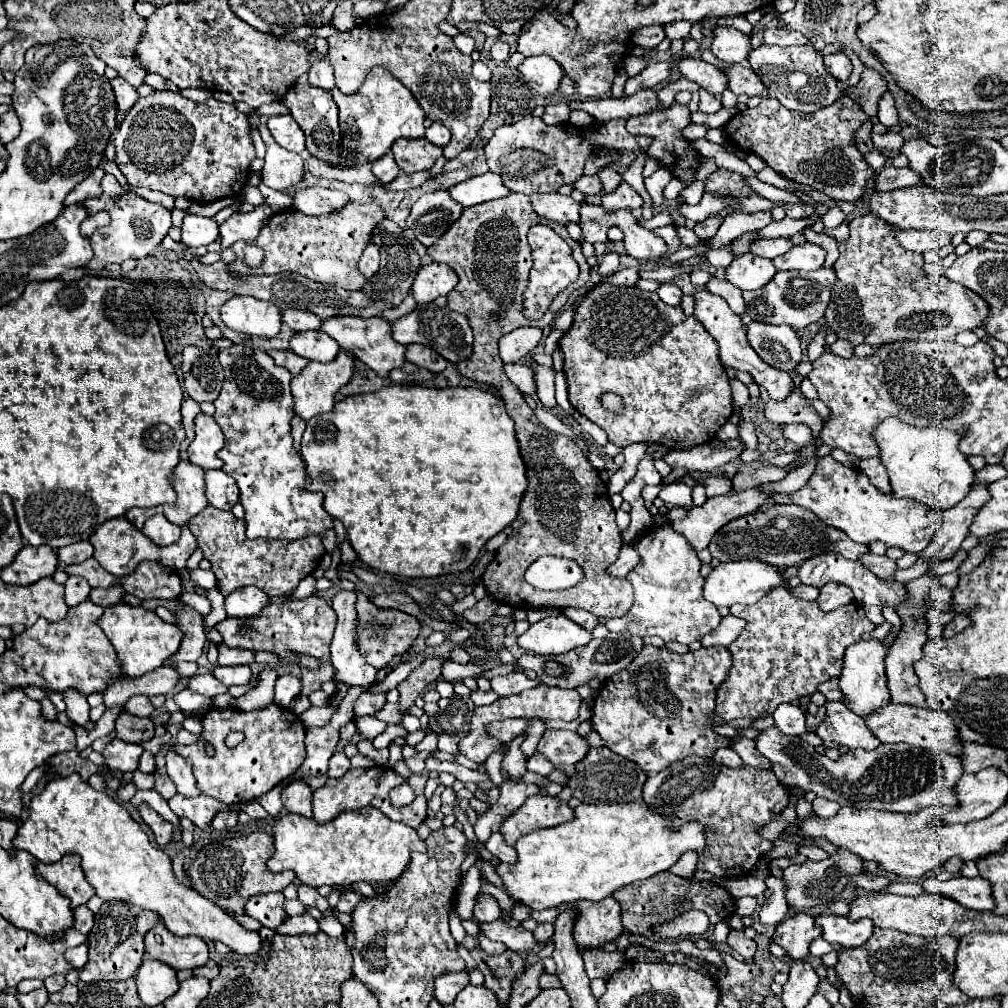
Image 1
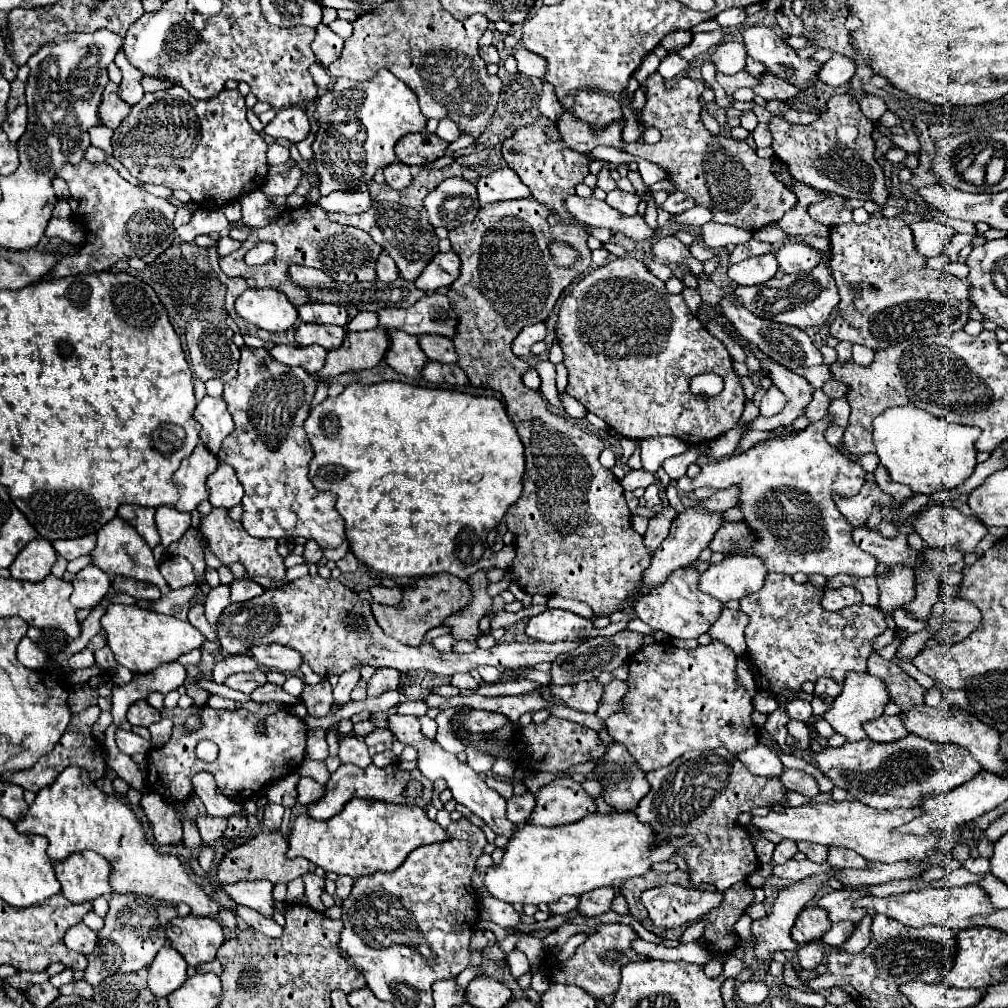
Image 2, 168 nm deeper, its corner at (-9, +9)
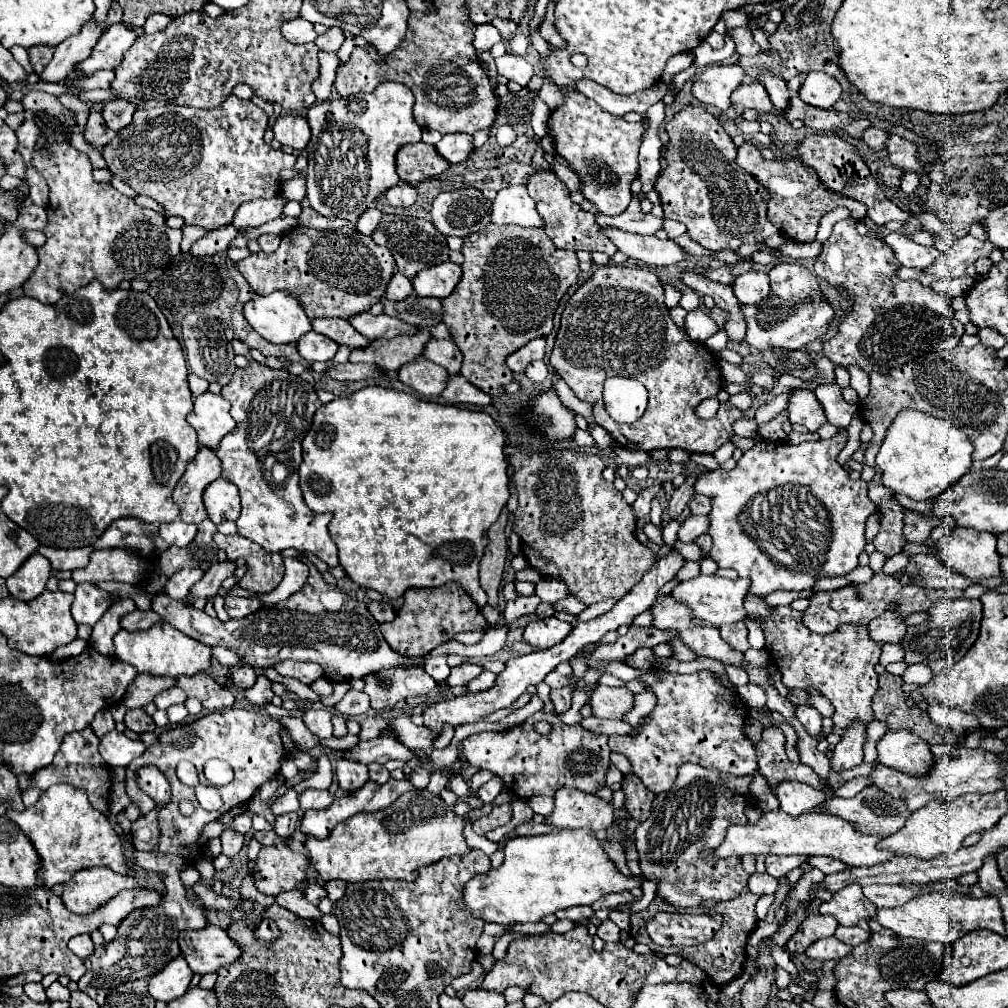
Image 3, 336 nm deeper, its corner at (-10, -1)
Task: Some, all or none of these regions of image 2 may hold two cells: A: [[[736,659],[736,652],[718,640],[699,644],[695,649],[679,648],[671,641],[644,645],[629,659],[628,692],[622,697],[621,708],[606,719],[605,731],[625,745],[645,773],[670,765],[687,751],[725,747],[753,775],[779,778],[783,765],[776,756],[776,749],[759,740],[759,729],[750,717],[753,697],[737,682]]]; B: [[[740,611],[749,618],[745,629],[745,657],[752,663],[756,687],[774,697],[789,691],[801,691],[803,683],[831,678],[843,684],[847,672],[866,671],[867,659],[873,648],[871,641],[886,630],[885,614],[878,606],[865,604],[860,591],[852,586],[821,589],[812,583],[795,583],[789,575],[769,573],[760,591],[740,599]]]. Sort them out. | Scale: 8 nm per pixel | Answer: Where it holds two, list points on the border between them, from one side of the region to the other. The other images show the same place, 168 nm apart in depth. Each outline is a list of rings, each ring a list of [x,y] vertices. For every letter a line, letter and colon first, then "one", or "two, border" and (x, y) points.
A: two, border (759, 741), (747, 747), (735, 754)
B: two, border (823, 589), (820, 605), (825, 610), (839, 610), (852, 603), (862, 602)

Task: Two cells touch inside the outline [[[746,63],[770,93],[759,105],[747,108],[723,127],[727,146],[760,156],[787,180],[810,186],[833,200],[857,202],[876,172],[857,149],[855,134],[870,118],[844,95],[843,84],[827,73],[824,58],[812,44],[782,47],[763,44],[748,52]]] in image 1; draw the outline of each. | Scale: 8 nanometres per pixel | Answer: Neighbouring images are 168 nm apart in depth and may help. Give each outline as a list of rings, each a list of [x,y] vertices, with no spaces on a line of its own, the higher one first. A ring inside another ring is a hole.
[[[763,44],[748,52],[746,63],[767,88],[771,98],[776,98],[788,110],[816,112],[833,104],[839,95],[844,95],[843,84],[827,73],[824,58],[812,44],[782,47]]]
[[[839,95],[833,104],[808,113],[788,110],[770,97],[761,99],[753,108],[738,111],[722,129],[727,135],[727,146],[760,156],[787,180],[810,186],[833,200],[853,203],[866,195],[865,187],[876,177],[855,141],[855,134],[869,119],[847,95]]]

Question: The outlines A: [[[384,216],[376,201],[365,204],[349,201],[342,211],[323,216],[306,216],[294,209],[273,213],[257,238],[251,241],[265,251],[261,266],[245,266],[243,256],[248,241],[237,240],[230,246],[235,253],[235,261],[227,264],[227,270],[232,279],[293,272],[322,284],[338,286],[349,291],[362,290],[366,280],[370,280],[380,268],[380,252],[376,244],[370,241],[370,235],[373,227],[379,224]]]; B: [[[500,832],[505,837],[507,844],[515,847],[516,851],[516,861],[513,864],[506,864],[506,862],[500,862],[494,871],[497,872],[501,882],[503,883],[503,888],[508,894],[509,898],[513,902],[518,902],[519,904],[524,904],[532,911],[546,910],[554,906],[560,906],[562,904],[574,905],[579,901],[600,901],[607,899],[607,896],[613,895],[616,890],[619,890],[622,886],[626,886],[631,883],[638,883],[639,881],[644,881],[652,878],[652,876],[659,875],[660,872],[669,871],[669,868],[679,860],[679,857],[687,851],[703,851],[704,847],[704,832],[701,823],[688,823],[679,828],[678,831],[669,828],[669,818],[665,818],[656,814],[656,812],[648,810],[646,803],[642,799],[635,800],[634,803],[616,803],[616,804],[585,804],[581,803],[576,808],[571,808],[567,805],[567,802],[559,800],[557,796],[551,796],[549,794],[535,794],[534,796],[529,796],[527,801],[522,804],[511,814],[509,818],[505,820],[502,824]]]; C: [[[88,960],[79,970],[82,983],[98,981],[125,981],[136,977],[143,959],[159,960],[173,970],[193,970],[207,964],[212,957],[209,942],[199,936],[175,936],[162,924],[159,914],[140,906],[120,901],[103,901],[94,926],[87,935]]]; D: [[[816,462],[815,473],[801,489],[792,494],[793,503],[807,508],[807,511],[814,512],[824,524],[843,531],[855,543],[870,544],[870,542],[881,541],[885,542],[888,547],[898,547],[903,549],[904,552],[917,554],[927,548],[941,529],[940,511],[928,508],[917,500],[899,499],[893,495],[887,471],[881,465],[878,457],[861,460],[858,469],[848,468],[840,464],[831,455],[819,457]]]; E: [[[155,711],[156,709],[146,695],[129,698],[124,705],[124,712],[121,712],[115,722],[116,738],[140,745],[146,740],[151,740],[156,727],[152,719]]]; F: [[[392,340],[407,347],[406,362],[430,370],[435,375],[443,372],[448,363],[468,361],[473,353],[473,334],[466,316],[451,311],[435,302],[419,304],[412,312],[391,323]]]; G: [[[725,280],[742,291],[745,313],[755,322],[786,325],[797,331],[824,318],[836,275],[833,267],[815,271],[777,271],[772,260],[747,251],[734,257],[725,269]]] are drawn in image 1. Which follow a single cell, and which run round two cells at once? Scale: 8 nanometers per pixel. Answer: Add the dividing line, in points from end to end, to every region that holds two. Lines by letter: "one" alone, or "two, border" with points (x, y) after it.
A: two, border (369, 240), (357, 263), (358, 271), (366, 279)
B: two, border (574, 808), (574, 818), (571, 821), (526, 833), (514, 845)
C: two, border (161, 923), (155, 924), (144, 935), (145, 956)
D: two, border (857, 469), (874, 487), (885, 493), (891, 493)
E: two, border (124, 711), (127, 710), (135, 715), (151, 717)
F: two, border (407, 346), (409, 343), (414, 342), (428, 345), (448, 362)
G: two, border (777, 271), (765, 285), (757, 289), (742, 291)

